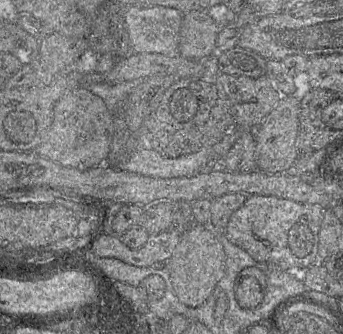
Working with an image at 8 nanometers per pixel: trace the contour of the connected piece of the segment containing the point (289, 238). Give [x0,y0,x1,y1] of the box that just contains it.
[225,195,325,272]

